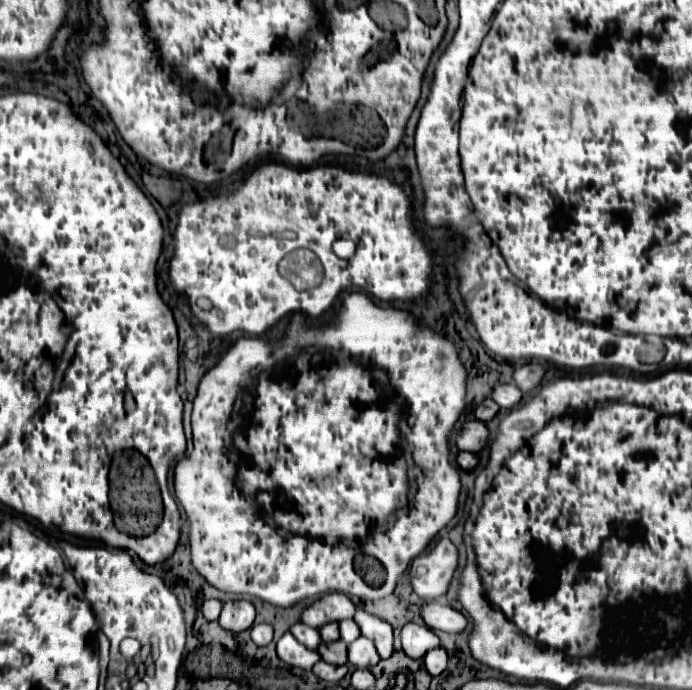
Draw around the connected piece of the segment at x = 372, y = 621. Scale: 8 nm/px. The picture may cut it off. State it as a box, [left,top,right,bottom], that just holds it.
[354,608,392,658]

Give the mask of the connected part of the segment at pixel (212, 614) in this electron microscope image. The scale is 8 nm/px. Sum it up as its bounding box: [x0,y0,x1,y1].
[202,600,222,620]

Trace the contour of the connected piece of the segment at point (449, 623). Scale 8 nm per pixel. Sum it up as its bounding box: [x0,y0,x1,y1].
[420,600,466,632]

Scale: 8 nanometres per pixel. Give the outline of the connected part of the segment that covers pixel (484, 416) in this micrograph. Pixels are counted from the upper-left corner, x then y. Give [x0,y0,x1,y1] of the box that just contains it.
[474,398,500,422]

